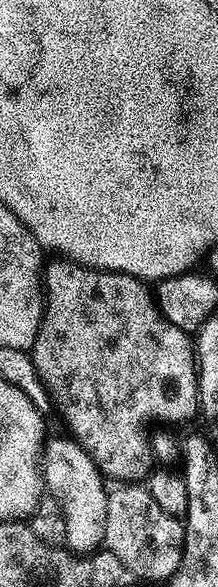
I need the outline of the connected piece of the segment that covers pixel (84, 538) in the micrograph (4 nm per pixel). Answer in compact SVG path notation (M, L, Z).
M65 438L65 440L49 439L44 446L42 457L42 484L47 495L55 500L56 505L62 510L66 524L66 538L64 544L69 552L73 554L91 554L103 545L106 532L106 498L108 488L106 477L100 473L96 463L82 450L77 440Z

